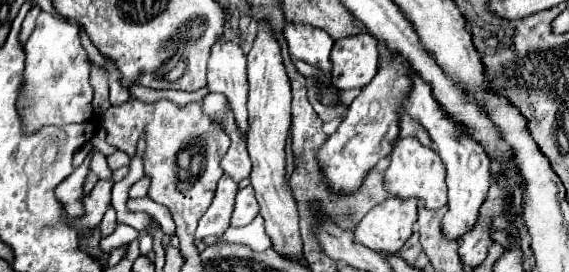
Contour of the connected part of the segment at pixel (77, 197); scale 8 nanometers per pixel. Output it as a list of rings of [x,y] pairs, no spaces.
[[[89,157],[55,191],[57,197],[61,199],[61,203],[67,205],[67,209],[73,209],[73,211],[77,209],[77,217],[81,217],[85,213],[85,209],[83,209],[83,181],[85,181],[87,171],[89,171]]]

